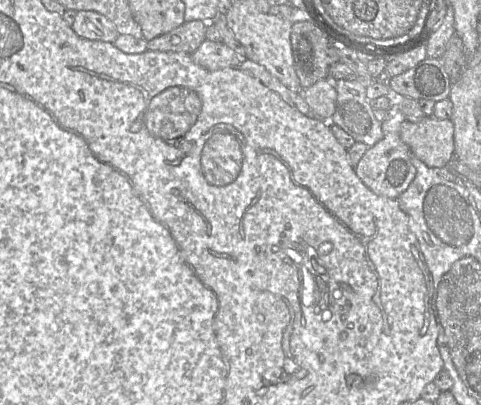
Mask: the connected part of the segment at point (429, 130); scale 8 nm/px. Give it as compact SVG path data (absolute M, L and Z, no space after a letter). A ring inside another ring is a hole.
M426 117L420 122L404 121L401 140L410 148L412 156L430 168L441 168L454 158L454 126L450 120Z

